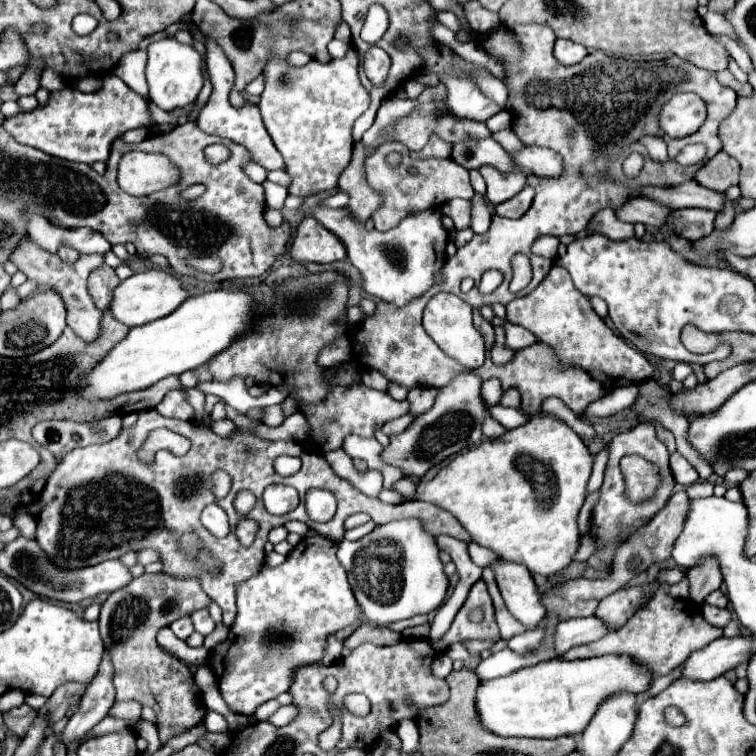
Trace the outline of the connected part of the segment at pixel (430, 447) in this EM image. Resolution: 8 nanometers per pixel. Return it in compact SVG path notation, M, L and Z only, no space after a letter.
M458 374L436 394L434 406L422 416L414 418L412 424L398 436L390 438L390 446L384 448L382 458L398 468L404 476L422 478L432 466L440 464L448 456L478 446L482 442L482 422L490 418L490 406L480 394L482 378L476 374Z

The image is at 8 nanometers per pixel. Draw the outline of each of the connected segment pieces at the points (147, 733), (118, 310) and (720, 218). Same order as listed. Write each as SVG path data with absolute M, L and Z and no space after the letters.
M141 719L137 726L138 736L143 737L148 742L145 752L155 752L161 746L155 725L147 720Z
M146 270L142 274L134 274L114 290L114 300L110 304L110 312L114 318L124 322L126 326L142 326L148 322L154 322L158 318L164 318L172 314L186 298L190 296L188 288L182 284L182 280L166 270Z
M726 198L724 208L716 214L716 222L714 222L714 226L716 226L716 228L726 228L726 226L730 226L730 222L734 220L734 216L736 216L736 212L734 212L734 202Z

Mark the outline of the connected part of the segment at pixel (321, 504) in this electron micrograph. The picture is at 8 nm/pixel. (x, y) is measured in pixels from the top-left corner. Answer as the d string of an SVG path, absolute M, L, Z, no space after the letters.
M314 488L306 494L306 512L316 522L328 522L336 512L336 498L328 490Z

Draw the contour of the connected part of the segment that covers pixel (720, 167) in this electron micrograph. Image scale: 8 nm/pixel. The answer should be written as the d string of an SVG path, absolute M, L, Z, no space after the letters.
M720 152L710 162L704 164L704 168L696 174L696 182L724 194L730 186L738 184L738 174L740 164L726 152Z

